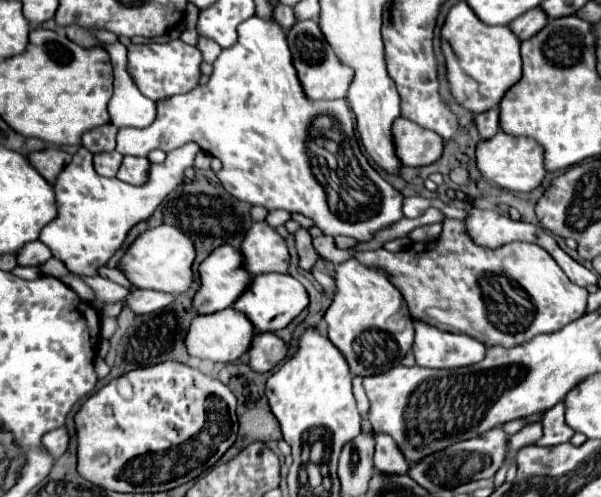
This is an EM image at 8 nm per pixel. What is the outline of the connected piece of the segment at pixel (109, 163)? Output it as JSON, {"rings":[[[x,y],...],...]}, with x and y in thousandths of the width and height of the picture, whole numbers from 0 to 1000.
{"rings":[[[171,306],[171,310],[158,310],[155,314],[155,330],[158,330],[158,346],[168,354],[191,354],[198,334],[201,334],[201,310],[198,306]]]}

